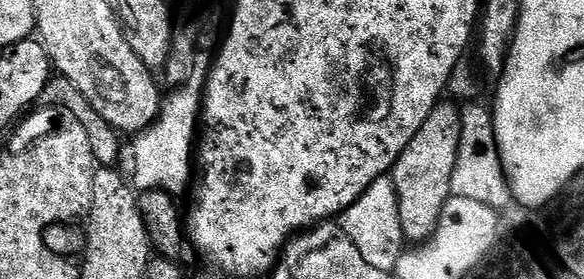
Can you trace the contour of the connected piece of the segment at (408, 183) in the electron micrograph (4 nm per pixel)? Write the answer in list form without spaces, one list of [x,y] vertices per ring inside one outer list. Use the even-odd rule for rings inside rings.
[[[447,101],[439,102],[425,117],[425,125],[417,129],[417,137],[409,141],[401,157],[389,174],[395,182],[399,202],[399,216],[404,240],[408,244],[423,244],[438,227],[442,207],[452,196],[450,178],[457,162],[458,146],[461,142],[462,117],[460,108]]]

